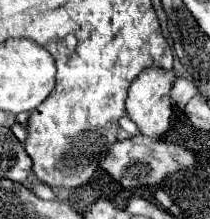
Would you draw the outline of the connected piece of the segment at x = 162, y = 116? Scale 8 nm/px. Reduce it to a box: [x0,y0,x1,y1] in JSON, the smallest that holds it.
[127,68,175,138]

